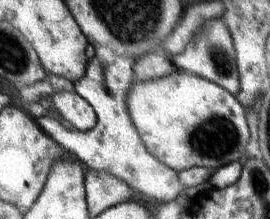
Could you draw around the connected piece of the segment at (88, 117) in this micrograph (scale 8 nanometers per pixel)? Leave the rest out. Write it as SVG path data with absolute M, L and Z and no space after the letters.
M62 91L51 94L50 97L59 114L75 126L77 131L87 132L95 128L95 111L79 93Z

